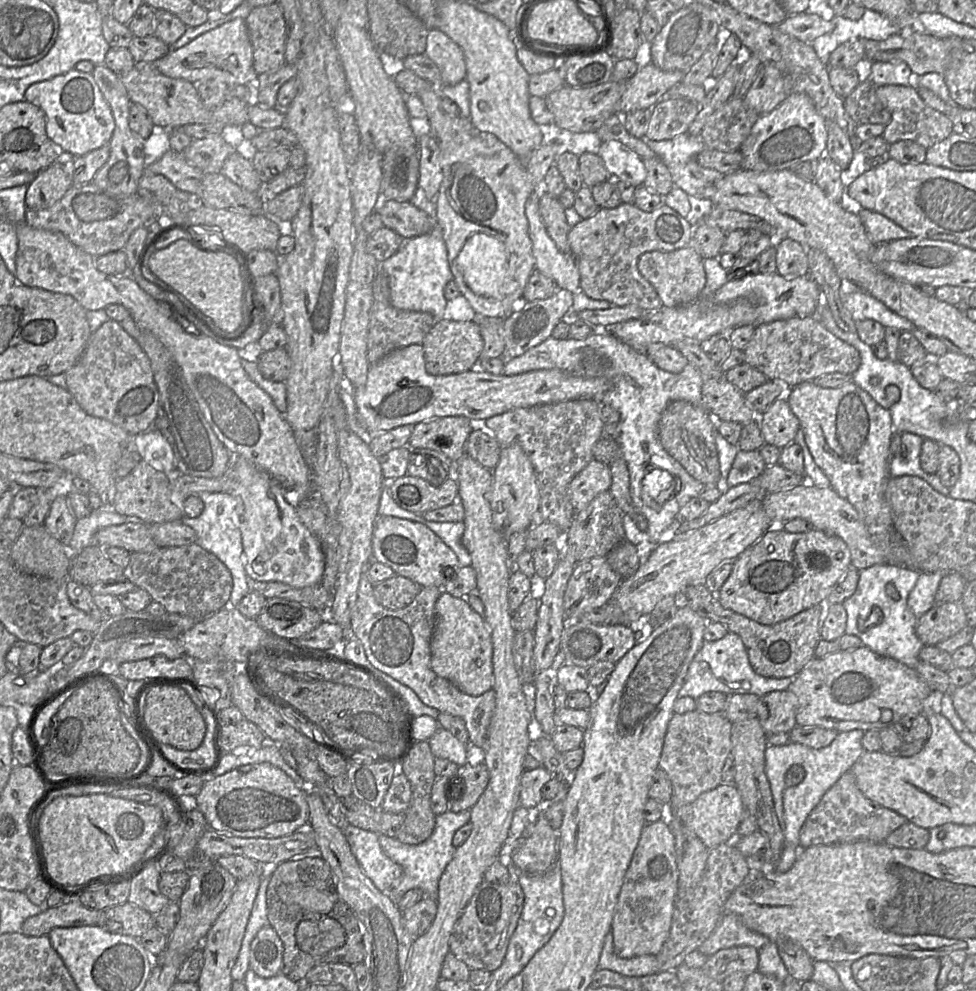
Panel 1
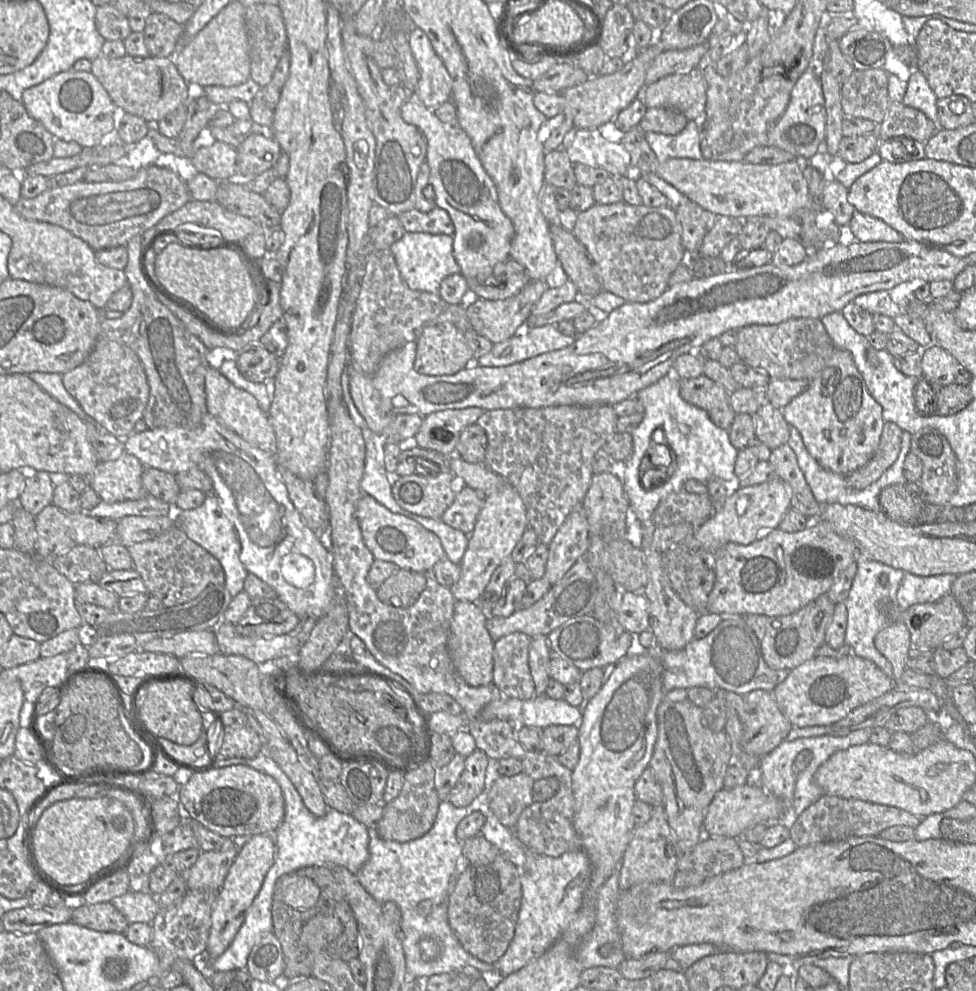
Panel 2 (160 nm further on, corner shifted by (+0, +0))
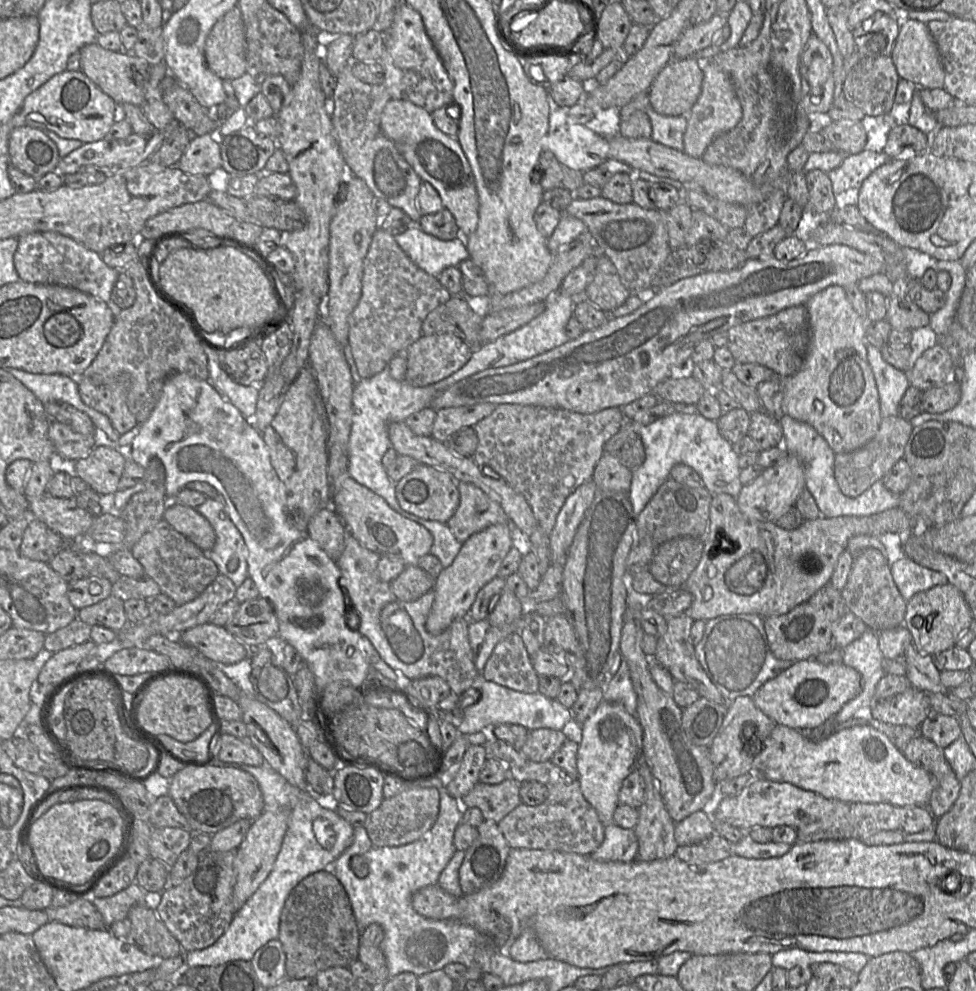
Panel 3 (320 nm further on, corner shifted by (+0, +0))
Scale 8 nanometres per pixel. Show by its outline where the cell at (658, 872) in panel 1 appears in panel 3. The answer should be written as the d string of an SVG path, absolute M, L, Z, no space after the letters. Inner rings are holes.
M643 753L637 771L644 781L645 801L638 808L639 819L637 825L633 829L639 844L635 860L647 862L669 858L675 854L675 851L679 846L674 836L676 823L666 810L660 794L659 782L652 775L649 766L646 764L645 758L643 757Z

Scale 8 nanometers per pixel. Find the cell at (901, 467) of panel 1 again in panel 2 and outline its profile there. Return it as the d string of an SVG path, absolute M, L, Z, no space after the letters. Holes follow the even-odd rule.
M790 425L789 430L790 437L787 444L795 452L798 465L804 474L806 482L808 483L815 499L820 504L854 504L872 511L880 511L881 506L879 503L879 496L881 491L884 488L894 484L903 484L908 490L911 490L912 492L915 492L916 494L920 495L919 481L916 483L908 482L908 480L904 476L904 461L911 450L912 434L910 434L909 432L903 432L900 454L897 460L893 463L893 465L890 466L876 482L872 483L871 485L862 490L856 490L848 484L848 482L846 481L846 476L834 473L826 469L825 467L820 465L814 457L810 455L806 446L803 443L801 434L799 433L796 427Z

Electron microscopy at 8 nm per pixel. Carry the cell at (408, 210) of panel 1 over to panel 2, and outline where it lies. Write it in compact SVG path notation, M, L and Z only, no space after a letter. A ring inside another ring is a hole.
M435 207L429 212L421 212L416 208L399 214L403 228L406 232L419 232L430 234L454 234L453 221L446 210Z

